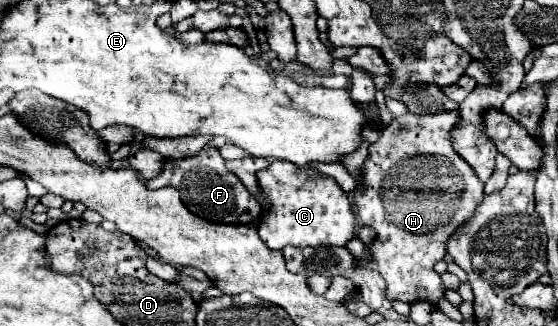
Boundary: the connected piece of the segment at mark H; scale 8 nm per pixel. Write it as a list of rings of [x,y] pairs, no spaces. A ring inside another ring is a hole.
[[[458,112],[440,114],[406,114],[384,128],[380,140],[370,146],[370,156],[364,164],[364,188],[354,190],[354,204],[360,214],[362,224],[376,230],[376,240],[368,246],[374,262],[358,262],[366,268],[376,268],[388,284],[388,300],[418,302],[426,300],[432,306],[444,296],[444,286],[440,274],[434,272],[434,264],[446,256],[446,238],[450,232],[464,224],[474,214],[474,208],[482,202],[484,184],[478,180],[476,172],[450,148],[450,128],[458,122]]]

